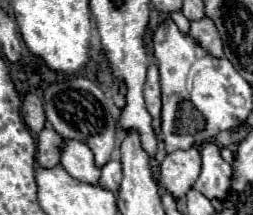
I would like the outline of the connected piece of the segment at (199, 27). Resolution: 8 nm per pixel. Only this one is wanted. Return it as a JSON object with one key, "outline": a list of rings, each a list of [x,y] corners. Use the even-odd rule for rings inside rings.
{"outline":[[[204,16],[202,20],[190,22],[190,36],[200,42],[212,56],[222,56],[222,38],[218,36],[218,30],[214,28],[214,22]]]}

